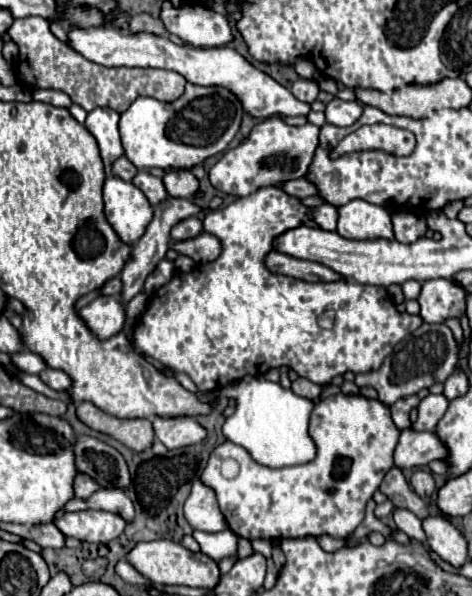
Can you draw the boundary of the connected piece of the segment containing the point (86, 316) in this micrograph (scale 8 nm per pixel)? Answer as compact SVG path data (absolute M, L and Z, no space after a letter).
M97 296L93 302L79 310L79 316L99 340L115 336L123 330L125 324L123 306L119 306L119 300L111 296Z

